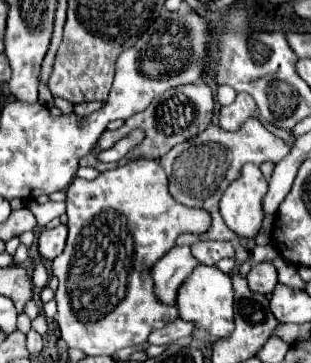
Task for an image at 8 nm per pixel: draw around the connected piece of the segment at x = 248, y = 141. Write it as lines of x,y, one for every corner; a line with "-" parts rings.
248,119
234,133
232,131
222,131
222,127
218,127
216,123
210,123
206,127
206,131
198,133
194,139
186,141
186,143
180,143
178,147
170,149
170,153
166,153
160,159
160,165
164,167
164,171
168,175
170,195
182,205
198,207
198,209
208,211
210,217
212,217
212,223
210,223
206,233
200,233
200,235
182,233
178,237
176,245
194,245
196,241
206,241
206,239
232,241
236,237
236,233
226,227
226,223
222,221
220,213
218,213
218,201
220,201
222,193
240,175
242,165
246,165
246,163
262,165
266,161
278,163
288,153
290,153
290,145
286,145
280,137
270,133
258,119

